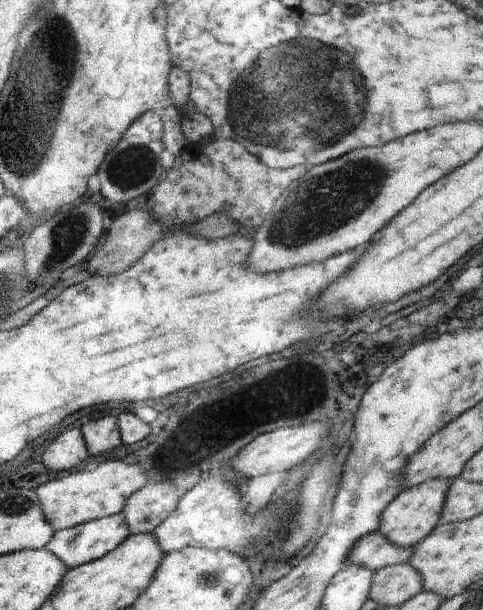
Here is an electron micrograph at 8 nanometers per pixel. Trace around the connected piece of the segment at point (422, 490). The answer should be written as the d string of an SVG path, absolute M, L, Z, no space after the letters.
M431 479L416 487L403 489L385 507L379 519L378 530L390 543L398 547L415 547L440 522L441 511L451 481L447 479Z

